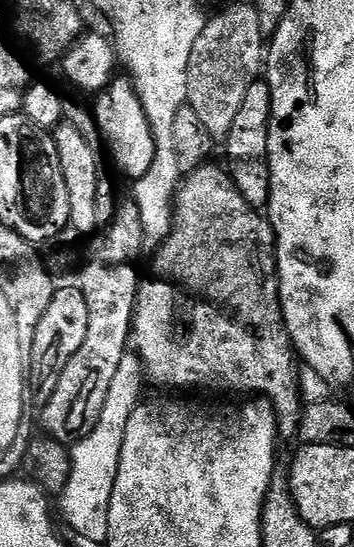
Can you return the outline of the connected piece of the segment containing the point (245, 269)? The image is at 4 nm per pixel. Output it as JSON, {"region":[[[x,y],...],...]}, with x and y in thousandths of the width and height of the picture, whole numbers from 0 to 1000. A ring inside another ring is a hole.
{"region":[[[602,298],[571,300],[551,313],[531,316],[500,338],[500,349],[489,362],[489,417],[477,422],[475,435],[435,459],[444,463],[432,468],[432,497],[455,512],[401,510],[395,514],[387,552],[376,559],[370,629],[398,653],[404,680],[418,693],[424,687],[438,700],[458,702],[466,709],[593,709],[602,717],[703,717],[692,720],[746,728],[771,740],[771,751],[782,757],[785,792],[797,799],[822,797],[828,801],[839,797],[839,782],[850,775],[856,733],[845,707],[845,653],[805,594],[794,565],[794,539],[782,528],[782,430],[771,424],[768,408],[729,382],[706,377],[698,362],[686,362],[686,355],[675,355],[644,313],[627,302],[621,307],[619,302]],[[497,525],[514,527],[528,539],[556,547],[545,556],[545,565],[534,570],[534,609],[525,614],[500,614],[500,554],[511,548],[511,534]]]}

